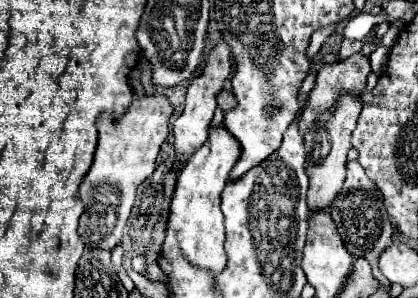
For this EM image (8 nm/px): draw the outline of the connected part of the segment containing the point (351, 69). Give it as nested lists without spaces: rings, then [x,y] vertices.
[[[356,52],[352,54],[350,58],[344,58],[344,60],[338,60],[336,64],[330,64],[330,66],[324,66],[318,76],[316,76],[316,86],[314,90],[310,92],[308,96],[308,104],[302,112],[302,118],[300,118],[300,134],[306,134],[312,126],[312,122],[316,122],[316,118],[324,112],[324,110],[330,110],[332,104],[336,106],[336,98],[344,96],[344,94],[356,94],[356,98],[362,96],[364,88],[366,88],[366,76],[370,72],[370,60],[368,56]]]

